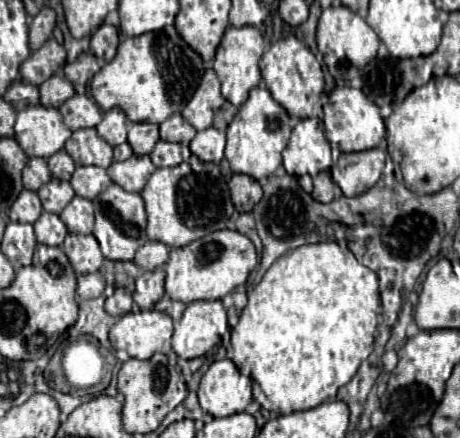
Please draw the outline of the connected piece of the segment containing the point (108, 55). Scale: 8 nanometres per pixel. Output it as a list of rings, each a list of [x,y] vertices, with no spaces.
[[[101,25],[91,37],[91,51],[101,65],[109,63],[115,57],[117,45],[119,45],[119,33],[113,25]]]

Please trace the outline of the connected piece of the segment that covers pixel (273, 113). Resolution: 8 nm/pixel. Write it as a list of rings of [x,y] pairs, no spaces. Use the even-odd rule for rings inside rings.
[[[265,85],[251,89],[249,99],[239,107],[237,115],[227,127],[225,157],[231,163],[233,173],[245,173],[253,179],[269,177],[281,165],[281,151],[285,149],[291,133],[291,121],[287,111],[271,97]]]

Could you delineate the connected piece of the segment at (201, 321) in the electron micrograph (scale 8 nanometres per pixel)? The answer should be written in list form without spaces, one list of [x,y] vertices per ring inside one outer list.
[[[193,301],[187,305],[181,321],[175,323],[175,333],[171,339],[173,351],[181,359],[201,357],[217,345],[217,341],[221,339],[225,331],[227,331],[227,315],[225,315],[225,307],[221,301]]]

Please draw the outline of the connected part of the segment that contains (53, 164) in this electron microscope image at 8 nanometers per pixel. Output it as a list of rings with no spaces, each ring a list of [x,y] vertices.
[[[57,151],[55,155],[51,155],[49,157],[49,161],[47,161],[47,165],[49,165],[49,171],[51,171],[51,175],[55,177],[55,179],[65,179],[65,181],[69,181],[71,179],[71,175],[73,175],[73,171],[75,171],[75,163],[73,163],[73,159],[67,155],[67,151]]]

